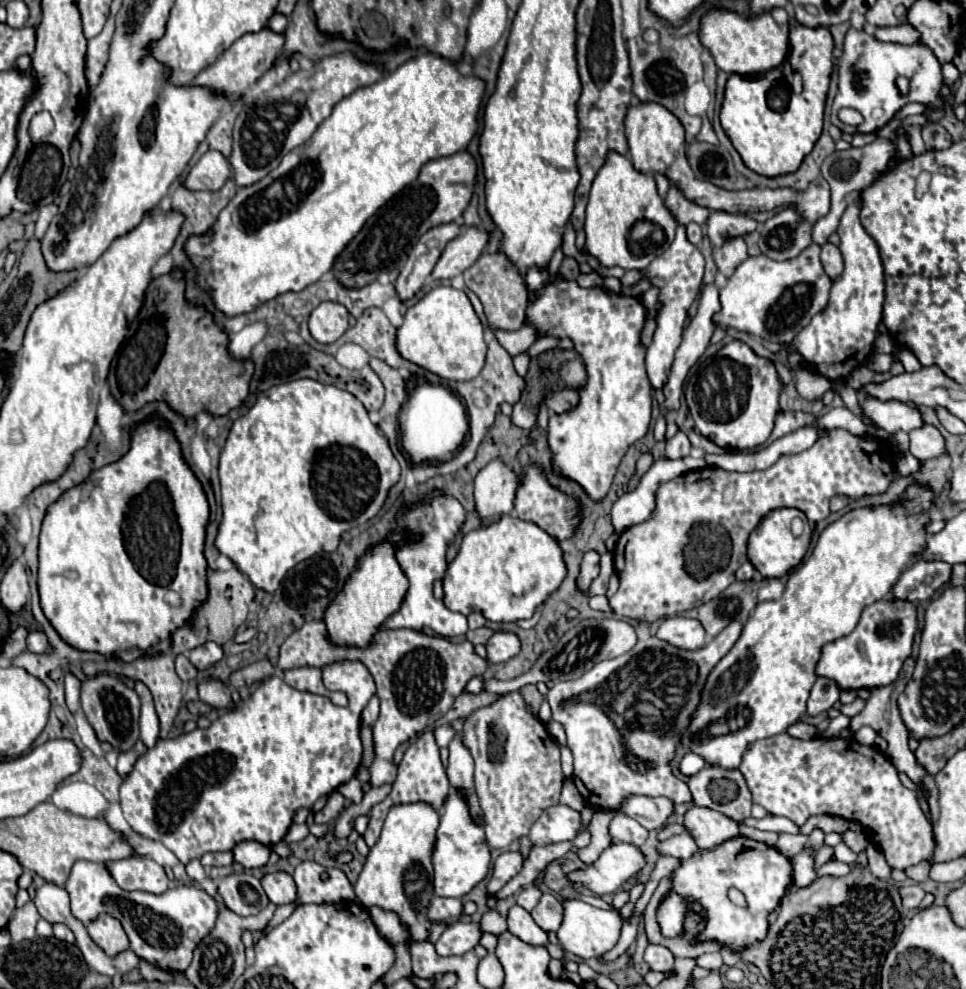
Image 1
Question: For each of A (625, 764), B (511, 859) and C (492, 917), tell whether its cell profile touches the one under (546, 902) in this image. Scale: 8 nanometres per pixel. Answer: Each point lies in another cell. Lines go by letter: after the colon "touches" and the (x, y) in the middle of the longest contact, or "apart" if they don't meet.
A: apart
B: apart
C: apart

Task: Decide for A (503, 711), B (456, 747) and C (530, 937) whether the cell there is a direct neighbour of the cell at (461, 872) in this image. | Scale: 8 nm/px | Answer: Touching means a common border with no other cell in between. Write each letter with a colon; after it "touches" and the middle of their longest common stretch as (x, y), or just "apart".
A: touches (486, 838)
B: touches (468, 805)
C: apart

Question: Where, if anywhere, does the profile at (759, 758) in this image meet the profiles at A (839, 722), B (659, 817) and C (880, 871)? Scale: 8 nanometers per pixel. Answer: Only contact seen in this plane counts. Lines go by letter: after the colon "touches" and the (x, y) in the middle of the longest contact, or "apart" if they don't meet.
A: touches (829, 737)
B: apart
C: touches (882, 854)

